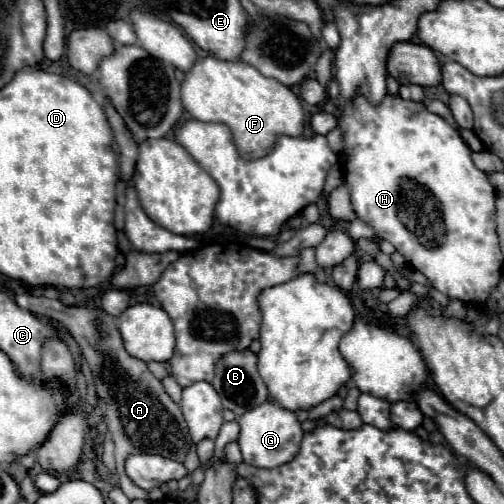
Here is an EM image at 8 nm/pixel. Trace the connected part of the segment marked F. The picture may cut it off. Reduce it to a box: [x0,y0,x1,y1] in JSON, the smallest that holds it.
[181,55,305,159]

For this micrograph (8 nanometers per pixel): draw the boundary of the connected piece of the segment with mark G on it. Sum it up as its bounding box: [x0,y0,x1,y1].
[237,401,303,469]

